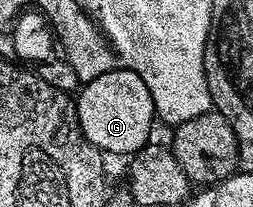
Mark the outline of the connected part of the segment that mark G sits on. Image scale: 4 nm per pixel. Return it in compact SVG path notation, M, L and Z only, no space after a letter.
M114 67L107 73L90 77L86 82L75 98L78 122L86 139L109 156L130 156L148 145L157 115L143 75L130 67Z

